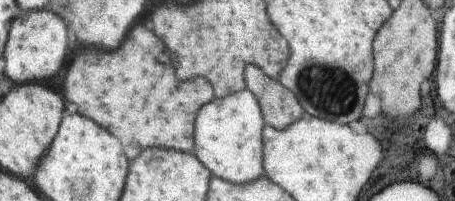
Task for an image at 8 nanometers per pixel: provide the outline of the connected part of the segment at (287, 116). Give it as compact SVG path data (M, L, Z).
M258 66L244 70L246 87L259 101L266 125L283 130L303 116L297 97L277 79L269 78Z

